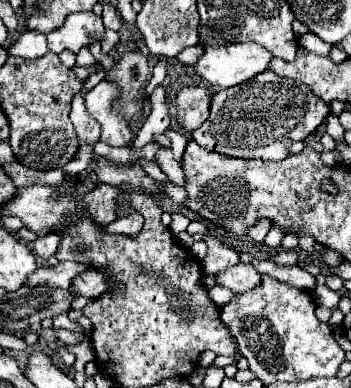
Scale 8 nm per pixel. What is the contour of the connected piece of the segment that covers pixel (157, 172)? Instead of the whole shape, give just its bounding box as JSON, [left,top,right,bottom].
[136,160,168,184]

